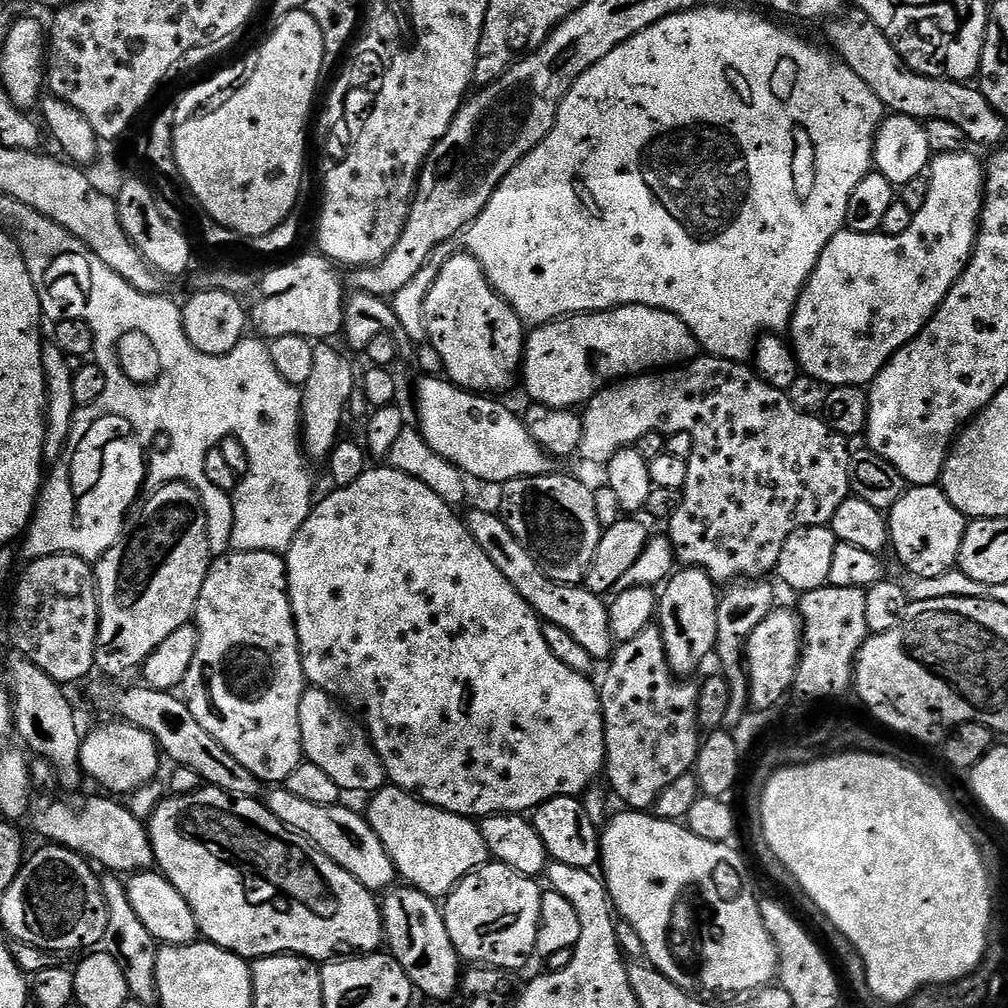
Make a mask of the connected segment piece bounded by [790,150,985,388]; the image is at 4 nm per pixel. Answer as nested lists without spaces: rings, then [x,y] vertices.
[[[965,150],[958,154],[933,155],[930,161],[930,167],[926,173],[928,181],[928,193],[926,202],[922,205],[922,210],[918,210],[910,222],[910,230],[901,236],[886,236],[880,232],[871,232],[870,234],[858,234],[847,230],[841,230],[826,242],[826,250],[818,258],[798,302],[794,306],[794,314],[790,325],[792,340],[790,347],[796,357],[796,363],[799,364],[801,373],[806,377],[813,376],[818,383],[823,386],[861,386],[871,385],[877,374],[884,369],[884,365],[902,346],[909,344],[912,339],[928,325],[928,319],[936,313],[940,303],[946,298],[946,294],[958,282],[958,278],[964,273],[964,268],[968,265],[968,260],[972,256],[972,251],[976,245],[976,232],[980,228],[980,211],[984,205],[984,170],[985,165],[982,160],[976,156],[971,156],[971,151]]]

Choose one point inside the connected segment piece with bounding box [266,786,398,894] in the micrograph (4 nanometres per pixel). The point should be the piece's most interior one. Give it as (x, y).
(344, 836)

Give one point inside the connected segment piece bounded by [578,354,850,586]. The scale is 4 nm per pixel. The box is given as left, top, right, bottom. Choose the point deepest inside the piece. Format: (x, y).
(766, 468)

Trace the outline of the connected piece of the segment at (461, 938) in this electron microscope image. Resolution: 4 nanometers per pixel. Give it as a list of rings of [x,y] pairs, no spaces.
[[[489,862],[464,877],[451,892],[448,893],[442,904],[446,930],[450,934],[450,942],[454,942],[456,952],[461,961],[472,966],[487,966],[513,970],[520,968],[536,951],[538,926],[540,925],[540,897],[542,888],[531,876],[518,874],[505,864]]]

